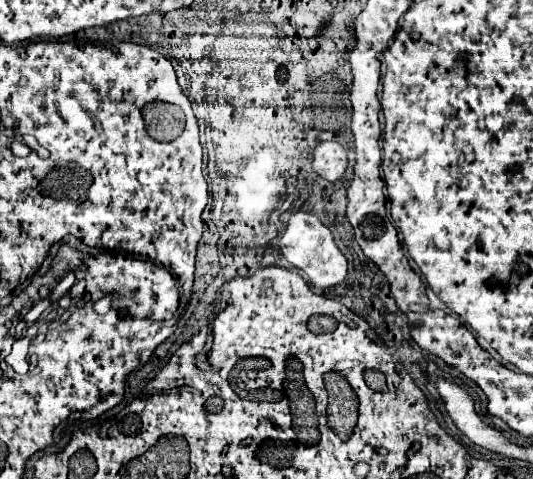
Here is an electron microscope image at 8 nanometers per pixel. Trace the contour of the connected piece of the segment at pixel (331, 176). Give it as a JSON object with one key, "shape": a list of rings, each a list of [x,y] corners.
{"shape":[[[321,142],[313,152],[313,170],[327,182],[337,182],[347,170],[347,152],[337,142]]]}

